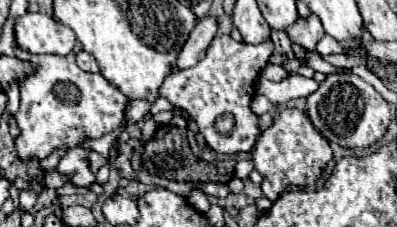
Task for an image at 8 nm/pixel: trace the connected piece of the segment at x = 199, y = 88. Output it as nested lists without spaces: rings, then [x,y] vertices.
[[[216,36],[216,40],[212,40],[208,46],[206,56],[198,64],[186,70],[174,70],[166,78],[160,88],[160,96],[168,98],[176,108],[186,110],[196,120],[212,150],[222,154],[250,152],[256,136],[260,134],[258,118],[250,110],[250,100],[254,96],[262,66],[266,66],[272,50],[272,40],[252,46],[246,42],[236,42],[230,36]]]

